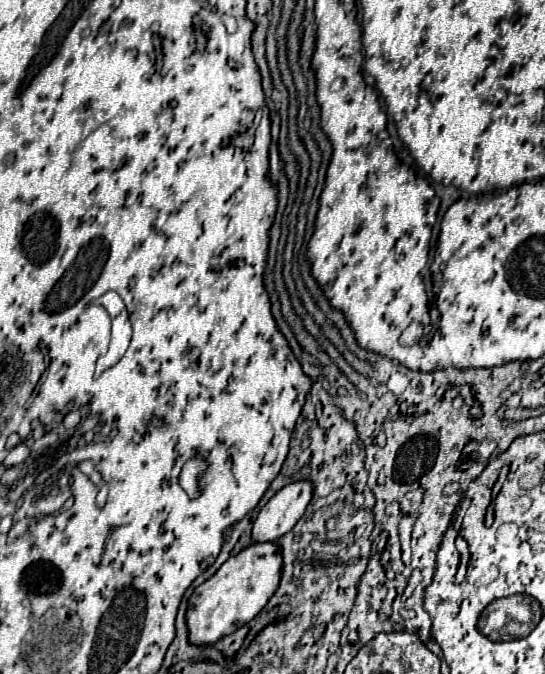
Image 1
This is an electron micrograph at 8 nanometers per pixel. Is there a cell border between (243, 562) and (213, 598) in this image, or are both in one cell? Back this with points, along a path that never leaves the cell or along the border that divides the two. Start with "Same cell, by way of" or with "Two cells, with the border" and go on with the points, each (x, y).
Same cell, by way of (231, 581)

